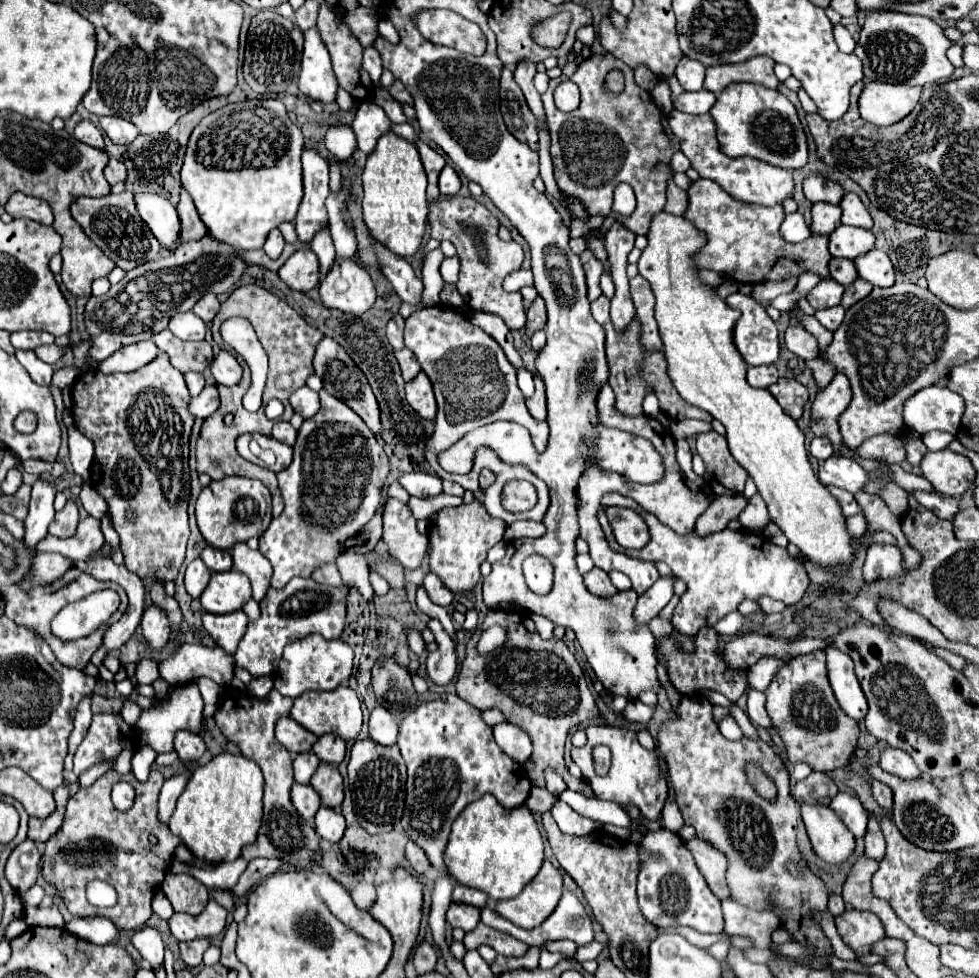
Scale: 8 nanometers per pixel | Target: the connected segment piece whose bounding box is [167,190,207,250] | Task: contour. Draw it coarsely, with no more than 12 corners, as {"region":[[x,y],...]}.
{"region":[[181,190],[177,206],[181,220],[181,242],[197,240],[207,234],[191,196]]}

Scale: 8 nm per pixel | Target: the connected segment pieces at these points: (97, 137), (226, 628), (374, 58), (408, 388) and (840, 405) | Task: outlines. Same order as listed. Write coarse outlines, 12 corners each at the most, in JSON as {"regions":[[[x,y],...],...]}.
{"regions":[[[81,120],[73,136],[93,148],[105,148],[103,132]],[[243,610],[203,614],[217,646],[235,654],[247,630]],[[365,48],[363,68],[369,72],[375,88],[383,72],[381,54]],[[421,372],[405,384],[405,398],[425,420],[437,406],[429,378]],[[837,374],[817,394],[811,430],[840,456],[837,416],[849,406],[849,380]]]}

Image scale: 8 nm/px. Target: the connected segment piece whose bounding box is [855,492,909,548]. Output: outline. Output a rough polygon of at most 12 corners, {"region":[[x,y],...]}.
{"region":[[877,494],[855,496],[869,528],[887,530],[897,546],[909,546],[897,516]]}

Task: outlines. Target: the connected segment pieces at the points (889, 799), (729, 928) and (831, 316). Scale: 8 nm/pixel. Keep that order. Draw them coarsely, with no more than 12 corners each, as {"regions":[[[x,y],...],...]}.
{"regions":[[[873,780],[873,798],[883,810],[893,808],[893,792],[887,784]],[[721,900],[725,934],[747,936],[757,948],[771,944],[775,914]],[[843,306],[815,314],[827,330],[835,332],[845,316]]]}

